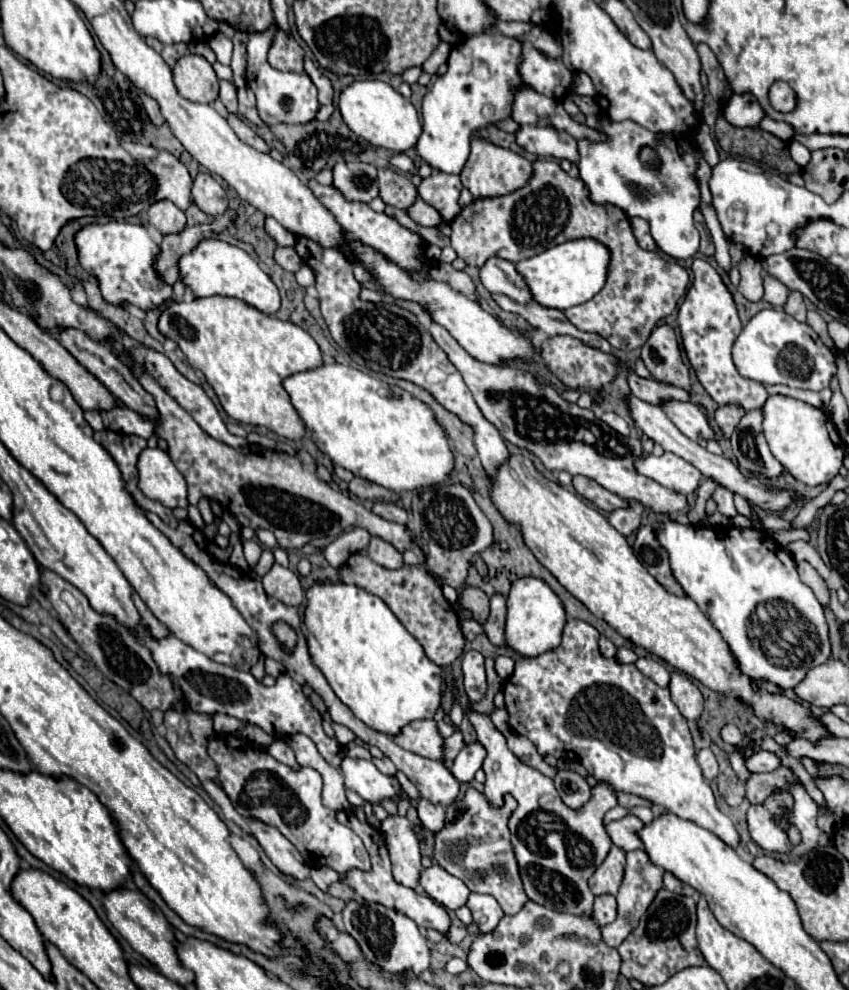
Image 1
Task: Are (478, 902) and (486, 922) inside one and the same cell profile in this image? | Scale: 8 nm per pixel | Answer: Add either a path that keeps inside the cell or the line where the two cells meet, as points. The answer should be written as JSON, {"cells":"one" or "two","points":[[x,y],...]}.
{"cells":"one","points":[[486,904],[492,921]]}

